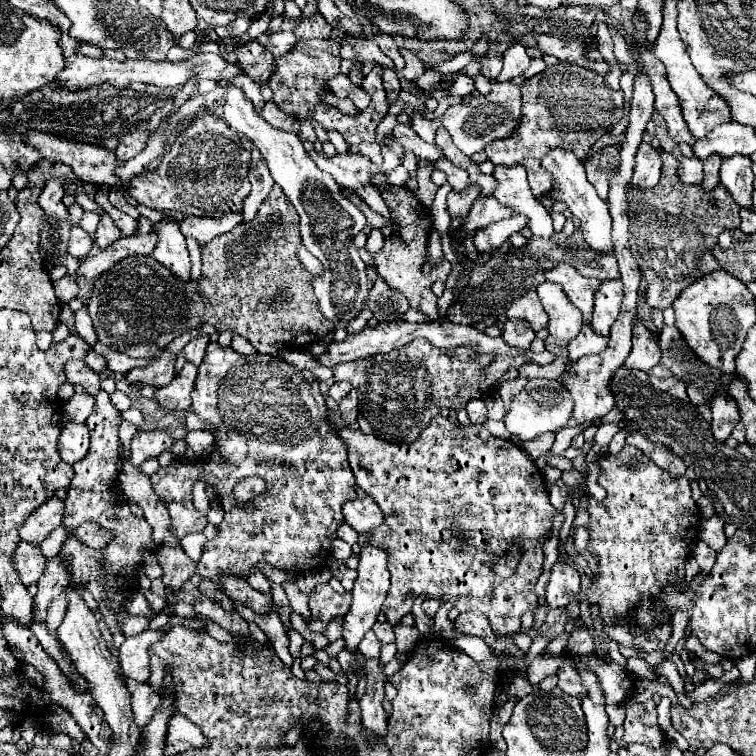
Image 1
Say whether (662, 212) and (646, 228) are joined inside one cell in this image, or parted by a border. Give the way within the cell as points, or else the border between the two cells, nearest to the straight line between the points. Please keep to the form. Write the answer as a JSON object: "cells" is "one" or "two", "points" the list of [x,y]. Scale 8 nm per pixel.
{"cells":"one","points":[[657,224]]}

